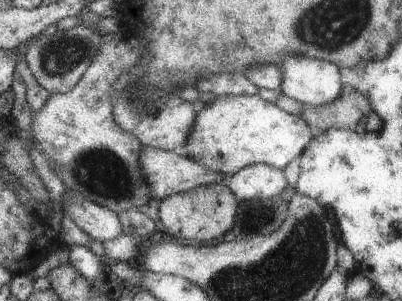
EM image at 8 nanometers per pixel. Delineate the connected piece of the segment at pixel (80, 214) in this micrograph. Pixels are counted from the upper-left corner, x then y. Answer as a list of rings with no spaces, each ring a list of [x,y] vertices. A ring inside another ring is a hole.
[[[67,192],[62,196],[62,205],[64,214],[69,215],[76,222],[76,225],[93,240],[110,241],[123,234],[118,216],[108,208],[85,200],[80,195],[68,195]]]

